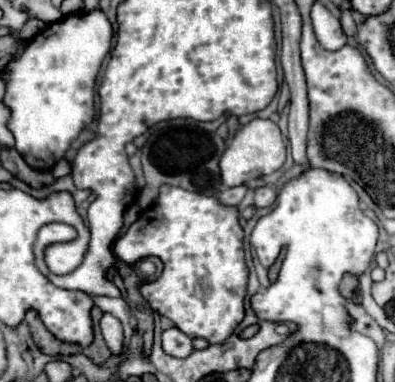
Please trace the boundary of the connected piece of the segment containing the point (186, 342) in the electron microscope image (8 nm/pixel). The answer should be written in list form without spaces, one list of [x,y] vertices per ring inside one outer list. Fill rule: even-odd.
[[[177,327],[163,331],[163,349],[171,357],[187,357],[193,353],[193,343],[191,337],[179,331]]]

